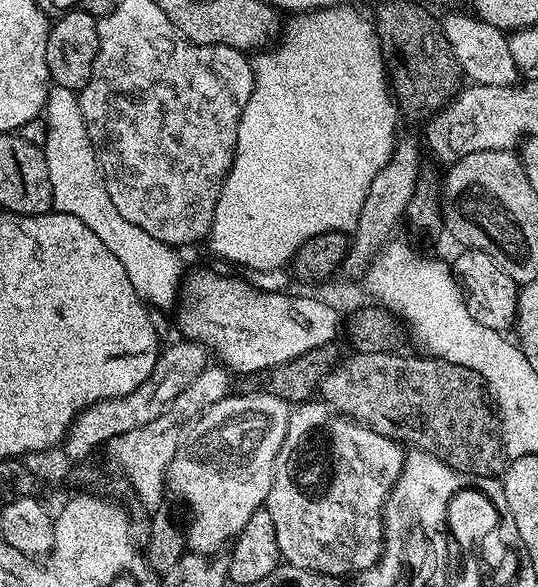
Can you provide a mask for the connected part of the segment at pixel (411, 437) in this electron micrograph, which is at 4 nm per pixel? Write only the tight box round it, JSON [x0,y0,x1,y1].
[320,353,507,476]

